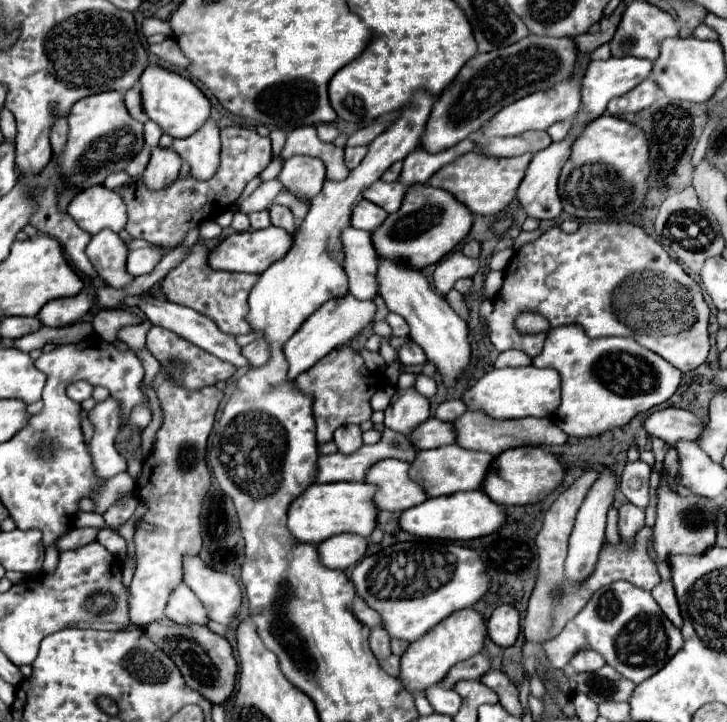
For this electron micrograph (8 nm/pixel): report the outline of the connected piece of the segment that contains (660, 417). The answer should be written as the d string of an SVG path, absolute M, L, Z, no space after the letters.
M668 407L652 413L646 423L646 431L652 437L664 439L668 445L676 445L678 441L698 441L704 433L704 421L692 411Z

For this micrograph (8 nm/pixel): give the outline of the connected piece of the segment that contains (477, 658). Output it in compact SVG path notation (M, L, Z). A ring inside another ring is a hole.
M478 653L474 657L470 657L468 661L462 661L460 665L454 665L446 677L446 681L442 683L444 687L454 687L454 683L458 679L478 679L482 677L486 671L492 669L492 659L486 653Z

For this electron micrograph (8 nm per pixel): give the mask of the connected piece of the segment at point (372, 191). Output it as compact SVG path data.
M376 181L374 185L370 185L364 193L364 199L372 201L374 205L382 207L386 213L394 213L396 209L400 209L400 201L404 197L404 185L400 181L396 183L386 183L386 181Z

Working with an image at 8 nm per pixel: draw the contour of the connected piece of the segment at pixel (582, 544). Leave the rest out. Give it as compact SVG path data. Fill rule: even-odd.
M604 467L604 471L596 479L596 483L590 487L590 491L588 491L578 515L576 515L576 525L574 525L574 531L570 535L570 549L568 549L568 557L566 557L566 577L568 577L568 581L580 583L592 573L592 567L596 565L598 553L604 545L606 513L608 513L608 509L614 501L614 491L616 491L616 475L612 473L610 467Z

